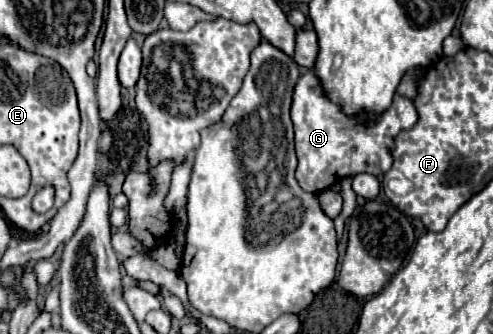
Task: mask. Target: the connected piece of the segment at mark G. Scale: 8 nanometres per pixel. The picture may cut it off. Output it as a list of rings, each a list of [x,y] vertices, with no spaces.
[[[307,70],[295,84],[291,120],[295,128],[297,154],[295,178],[305,192],[319,194],[331,188],[341,178],[351,178],[361,172],[373,176],[385,174],[393,166],[391,150],[395,144],[395,136],[401,130],[409,130],[417,122],[417,110],[411,98],[395,94],[393,104],[385,112],[381,112],[373,124],[369,122],[369,114],[365,112],[357,116],[347,116],[341,106],[327,96],[317,74],[313,70]]]

